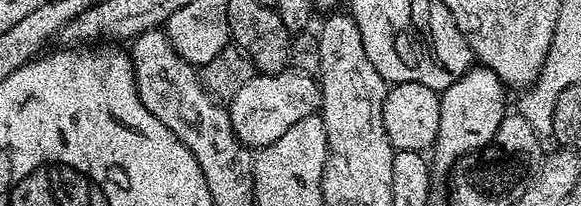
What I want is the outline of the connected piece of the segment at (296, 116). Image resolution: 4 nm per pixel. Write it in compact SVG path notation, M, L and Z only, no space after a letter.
M284 71L274 75L256 75L237 91L229 101L231 126L237 139L248 147L271 145L289 127L312 116L321 105L321 85L314 76L298 71Z

